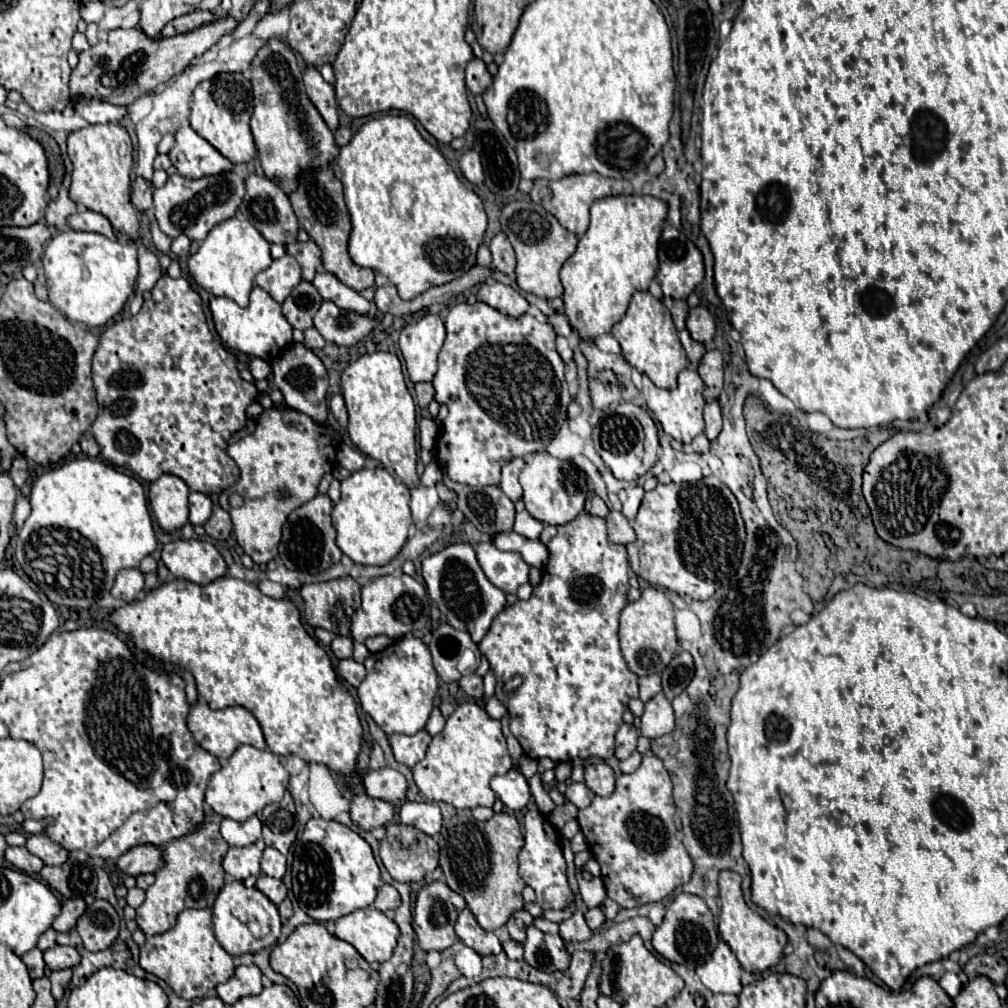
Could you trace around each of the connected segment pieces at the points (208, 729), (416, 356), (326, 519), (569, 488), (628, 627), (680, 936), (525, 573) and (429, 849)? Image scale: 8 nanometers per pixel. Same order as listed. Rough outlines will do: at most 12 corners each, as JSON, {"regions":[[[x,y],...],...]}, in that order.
{"regions":[[[205,699],[187,721],[203,749],[229,759],[249,743],[267,749],[259,721],[241,705],[213,711]],[[439,315],[401,331],[399,347],[413,383],[437,375],[445,341]],[[319,493],[283,525],[287,569],[317,575],[341,561],[331,499]],[[535,453],[521,471],[523,503],[549,525],[585,507],[583,469]],[[641,589],[619,619],[621,651],[635,675],[661,673],[677,645],[675,607]],[[679,893],[653,935],[653,949],[689,969],[719,943],[713,913]],[[477,543],[477,559],[489,581],[505,593],[529,583],[521,553]],[[387,825],[381,859],[395,881],[439,865],[437,843],[411,825]]]}

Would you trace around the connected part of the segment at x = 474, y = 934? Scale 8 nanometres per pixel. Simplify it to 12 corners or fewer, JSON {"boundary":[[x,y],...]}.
{"boundary":[[469,909],[455,923],[459,939],[479,955],[503,949],[497,935],[485,931]]}

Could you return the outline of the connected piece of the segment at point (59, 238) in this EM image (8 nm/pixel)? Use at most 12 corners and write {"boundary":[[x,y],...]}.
{"boundary":[[65,229],[47,241],[49,301],[101,327],[135,291],[137,247]]}

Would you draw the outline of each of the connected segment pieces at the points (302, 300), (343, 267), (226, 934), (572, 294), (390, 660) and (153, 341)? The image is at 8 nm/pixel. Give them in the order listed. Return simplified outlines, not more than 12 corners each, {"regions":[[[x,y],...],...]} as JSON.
{"regions":[[[301,281],[281,303],[295,329],[313,327],[323,297]],[[303,173],[291,205],[323,251],[323,267],[355,291],[375,271],[349,257],[351,221],[343,185]],[[223,883],[213,905],[233,957],[277,943],[277,905],[257,887]],[[599,199],[563,263],[563,307],[589,343],[611,333],[659,261],[667,205]],[[413,635],[365,659],[363,711],[387,735],[425,729],[439,683]],[[163,275],[93,355],[109,463],[219,495],[257,389]]]}

